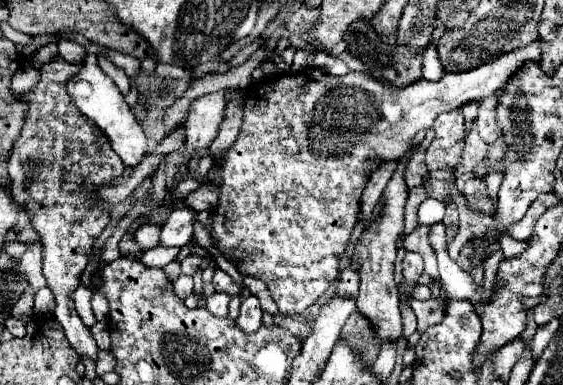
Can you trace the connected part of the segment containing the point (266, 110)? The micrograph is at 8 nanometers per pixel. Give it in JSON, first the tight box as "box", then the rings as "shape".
{"box":[205,42,541,316],"shape":[[[533,42],[529,46],[523,46],[523,48],[517,48],[513,52],[507,52],[503,56],[499,56],[499,60],[487,62],[487,64],[483,64],[479,68],[469,70],[469,72],[447,72],[437,82],[431,82],[431,80],[421,78],[421,80],[417,80],[417,82],[413,82],[413,84],[409,84],[405,88],[385,86],[381,80],[377,80],[377,78],[373,78],[373,76],[369,76],[365,72],[349,72],[345,76],[331,76],[331,74],[321,72],[319,68],[315,68],[315,78],[309,76],[307,72],[299,72],[299,74],[269,76],[269,78],[259,80],[259,82],[253,82],[243,92],[243,126],[239,130],[239,136],[229,146],[229,150],[225,152],[223,162],[219,166],[211,168],[209,174],[207,174],[207,178],[205,178],[205,184],[215,184],[219,188],[219,202],[211,210],[211,228],[209,228],[209,234],[213,238],[215,248],[223,256],[227,256],[227,260],[233,262],[243,276],[251,276],[251,278],[263,280],[269,286],[269,292],[271,292],[273,300],[277,302],[281,314],[287,314],[289,316],[289,314],[299,314],[299,312],[307,310],[329,288],[329,284],[335,282],[335,278],[339,276],[339,264],[341,264],[341,260],[347,254],[349,240],[351,240],[351,232],[353,232],[355,224],[359,222],[359,212],[361,212],[359,202],[361,202],[361,194],[363,194],[363,190],[365,190],[365,186],[369,182],[369,176],[375,170],[379,170],[383,164],[393,162],[393,160],[399,160],[409,150],[409,146],[413,144],[415,134],[419,130],[431,128],[431,124],[437,118],[437,114],[455,110],[461,104],[465,104],[465,102],[471,102],[471,100],[477,100],[477,98],[487,98],[487,96],[495,94],[499,88],[503,88],[507,84],[509,76],[519,66],[523,66],[525,62],[539,62],[539,60],[541,60],[539,42]]]}

